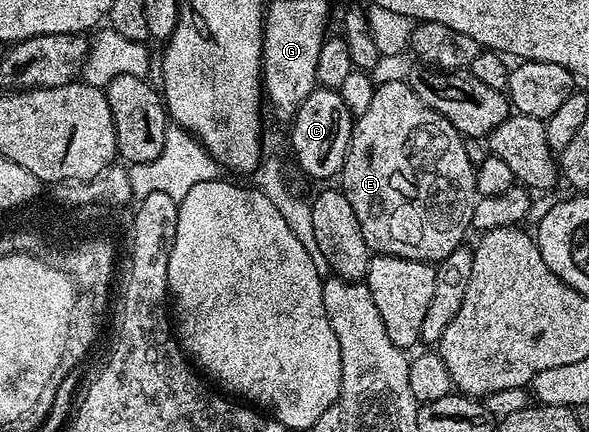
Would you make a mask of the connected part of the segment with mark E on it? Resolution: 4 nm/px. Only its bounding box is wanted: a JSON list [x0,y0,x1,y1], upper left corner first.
[338,81,478,264]

